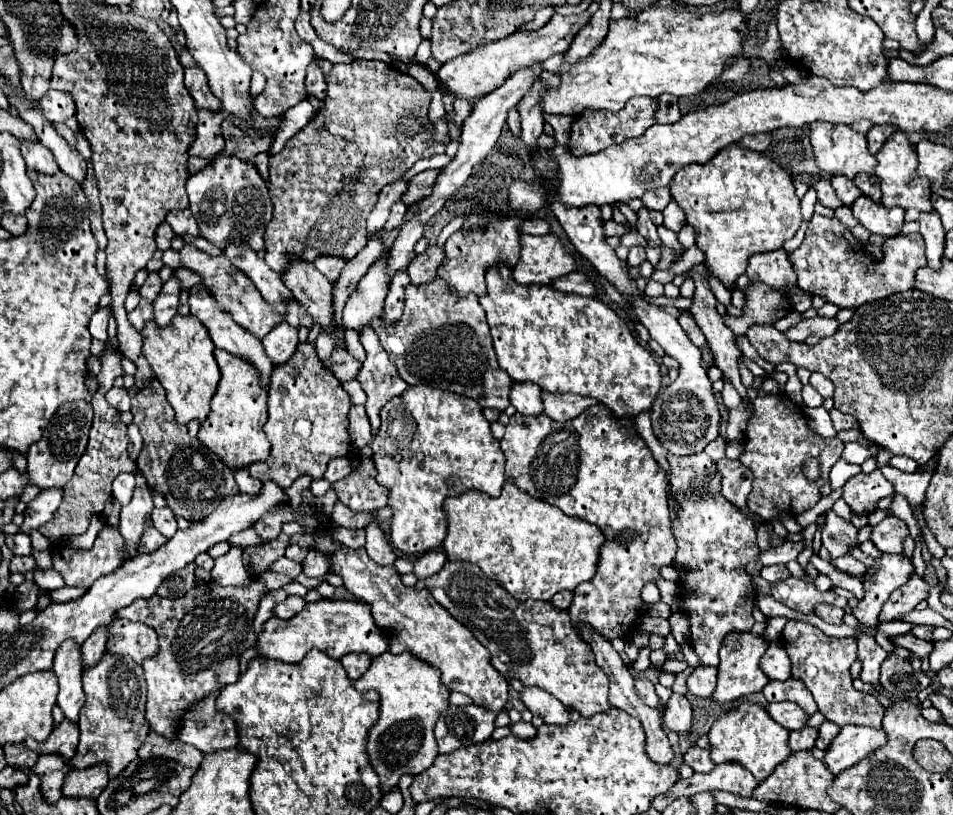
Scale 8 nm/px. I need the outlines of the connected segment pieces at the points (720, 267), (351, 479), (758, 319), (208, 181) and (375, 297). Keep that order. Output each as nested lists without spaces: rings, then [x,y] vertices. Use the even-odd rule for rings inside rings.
[[[730,144],[720,150],[710,162],[684,166],[670,184],[672,200],[686,212],[686,222],[696,230],[696,246],[706,254],[706,268],[718,276],[724,286],[736,282],[740,274],[746,272],[748,258],[756,252],[778,250],[786,240],[790,240],[802,222],[800,198],[794,194],[792,176],[772,162],[762,152],[746,150],[742,144]]]
[[[352,458],[350,476],[334,484],[338,500],[354,512],[376,512],[388,504],[388,490],[376,482],[376,466],[372,458]]]
[[[750,282],[742,292],[746,298],[742,316],[735,317],[725,314],[723,317],[726,320],[726,326],[736,336],[746,334],[746,330],[754,324],[773,325],[777,319],[791,311],[791,304],[782,292],[763,282]]]
[[[218,154],[204,170],[190,176],[186,190],[190,198],[190,210],[200,226],[200,234],[208,242],[220,248],[226,248],[226,242],[248,244],[256,252],[264,248],[264,230],[272,218],[272,202],[266,182],[254,164],[242,162],[234,156]]]
[[[386,258],[382,262],[374,262],[374,266],[366,272],[366,276],[358,282],[356,290],[348,298],[344,306],[344,326],[360,330],[370,324],[370,320],[382,314],[382,306],[388,294],[390,278],[386,278]]]

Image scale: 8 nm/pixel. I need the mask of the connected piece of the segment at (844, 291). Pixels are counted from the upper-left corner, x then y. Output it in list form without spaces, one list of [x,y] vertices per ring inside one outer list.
[[[812,216],[806,238],[802,246],[790,254],[790,262],[794,264],[794,270],[798,274],[796,284],[800,290],[826,296],[840,308],[858,308],[866,302],[874,302],[914,288],[916,270],[926,266],[924,240],[920,234],[888,238],[884,250],[884,260],[874,262],[864,254],[862,244],[854,240],[850,230],[838,218]]]

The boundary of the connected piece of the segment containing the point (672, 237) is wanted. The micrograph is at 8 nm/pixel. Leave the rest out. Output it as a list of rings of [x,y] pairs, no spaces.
[[[658,226],[658,236],[660,236],[660,240],[662,240],[666,246],[674,248],[678,254],[682,254],[682,252],[684,252],[682,244],[678,242],[678,236],[676,236],[672,230],[668,230],[668,228],[664,228],[664,226]]]

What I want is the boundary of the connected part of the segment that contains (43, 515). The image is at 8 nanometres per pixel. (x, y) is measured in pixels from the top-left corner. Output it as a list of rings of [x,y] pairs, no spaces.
[[[54,488],[54,490],[42,490],[32,502],[28,502],[28,508],[24,512],[24,524],[22,524],[22,532],[30,534],[30,530],[40,528],[42,524],[50,522],[54,512],[58,510],[60,502],[62,502],[62,494],[64,488]]]

